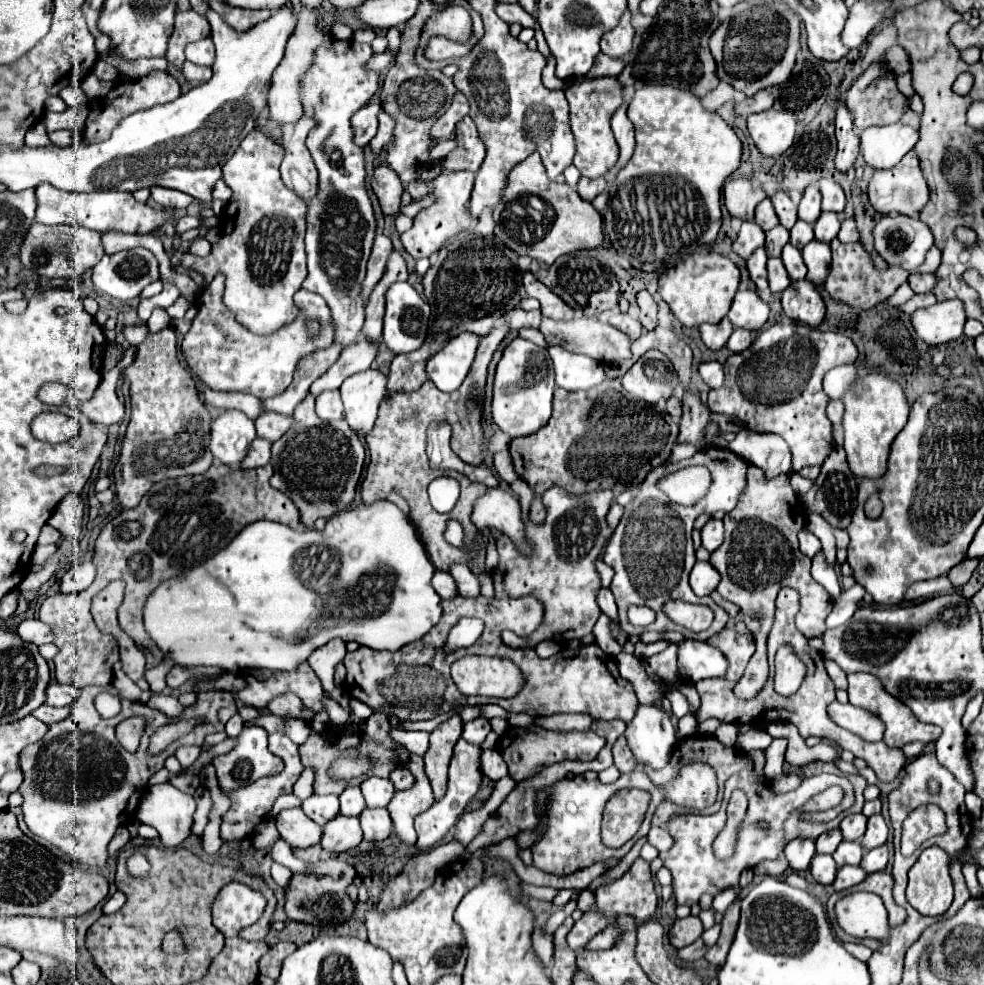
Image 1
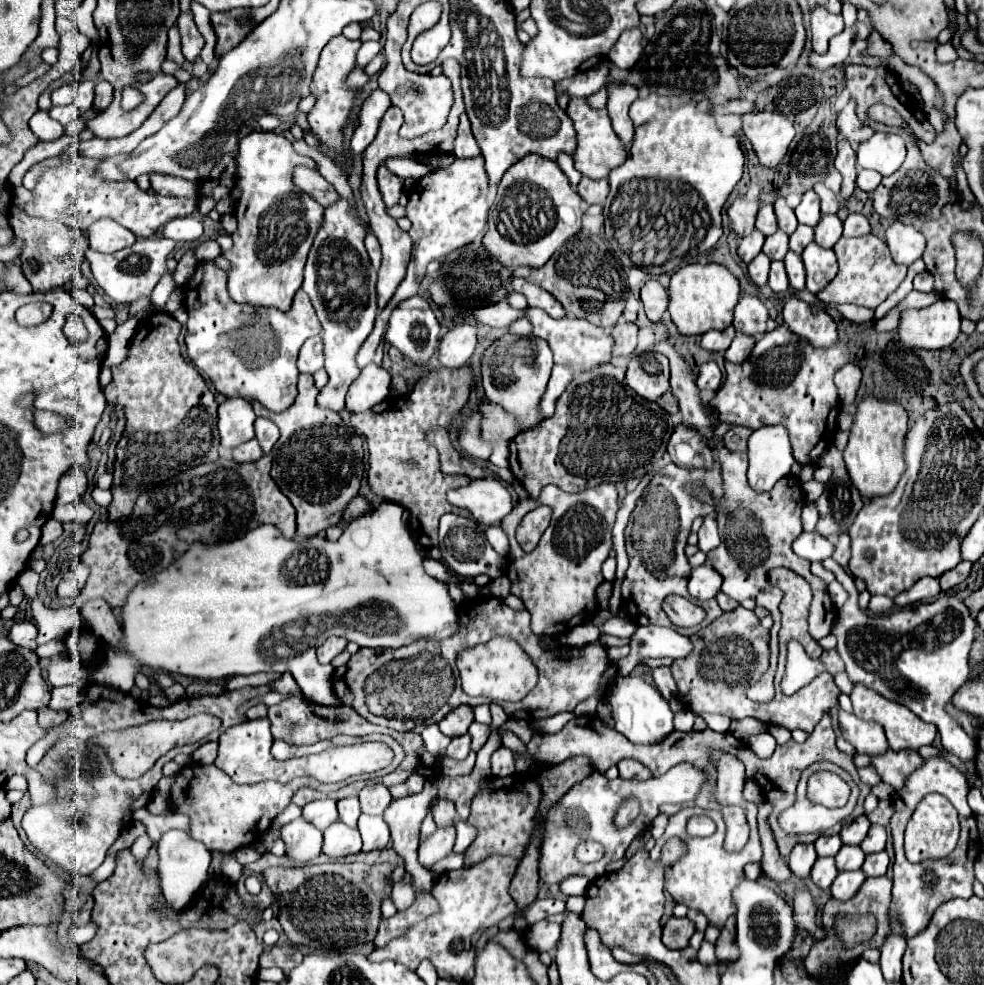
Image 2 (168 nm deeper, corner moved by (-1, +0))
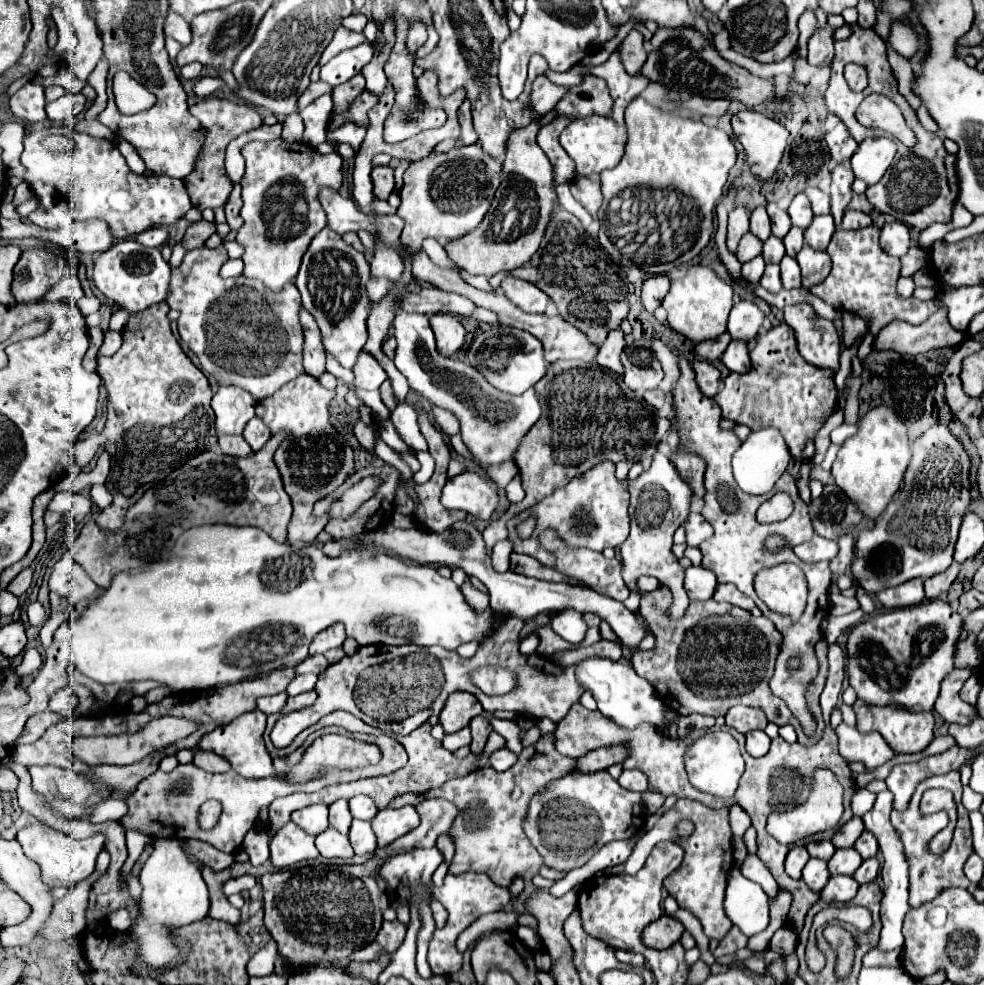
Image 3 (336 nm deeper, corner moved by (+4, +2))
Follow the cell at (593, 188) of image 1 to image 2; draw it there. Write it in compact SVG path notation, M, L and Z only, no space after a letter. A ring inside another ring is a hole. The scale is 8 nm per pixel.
M581 178L579 182L579 196L587 204L603 204L607 194L609 194L609 182L603 180L593 180L593 178Z

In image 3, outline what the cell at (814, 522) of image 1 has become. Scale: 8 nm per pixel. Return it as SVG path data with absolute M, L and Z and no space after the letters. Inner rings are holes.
M940 598L884 614L896 614L900 620L890 628L880 628L880 614L874 614L850 628L846 642L848 682L858 698L868 704L890 704L910 712L930 712L942 680L954 670L954 648L962 634L964 620Z

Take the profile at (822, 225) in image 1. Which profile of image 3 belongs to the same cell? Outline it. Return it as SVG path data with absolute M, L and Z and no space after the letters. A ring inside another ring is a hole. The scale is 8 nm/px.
M832 214L826 216L814 216L812 224L804 230L804 240L806 244L810 244L814 250L826 250L832 234L834 234L836 226L834 226L834 218Z

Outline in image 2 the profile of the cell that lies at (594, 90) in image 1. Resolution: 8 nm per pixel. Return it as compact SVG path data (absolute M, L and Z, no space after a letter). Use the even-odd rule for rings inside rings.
M571 98L567 114L573 120L573 126L577 132L577 148L573 152L575 168L587 178L607 178L609 172L613 168L617 168L619 164L623 164L627 158L627 150L625 150L623 142L619 142L619 136L611 128L611 120L607 116L607 110L605 108L591 110L591 106L587 106L585 98Z

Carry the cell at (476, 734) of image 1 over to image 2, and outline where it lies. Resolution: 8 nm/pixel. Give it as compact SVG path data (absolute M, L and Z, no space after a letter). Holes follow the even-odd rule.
M473 722L471 728L469 728L469 734L473 736L473 742L471 742L471 750L473 752L479 752L481 746L487 742L489 738L489 726L487 724L479 724L479 722Z

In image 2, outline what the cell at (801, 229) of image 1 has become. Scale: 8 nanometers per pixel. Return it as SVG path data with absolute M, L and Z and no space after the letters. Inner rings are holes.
M797 226L797 230L791 234L791 242L789 242L789 248L795 252L795 254L801 254L803 248L807 244L813 242L813 228L811 226Z

